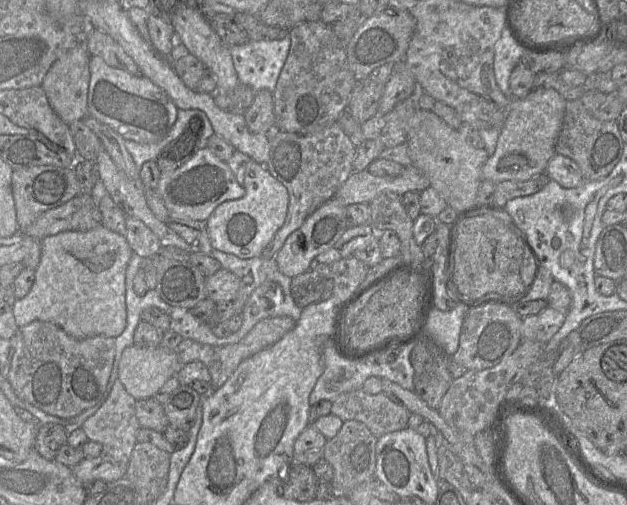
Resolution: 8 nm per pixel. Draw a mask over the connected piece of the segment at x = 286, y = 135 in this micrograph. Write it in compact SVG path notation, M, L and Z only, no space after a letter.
M337 122L310 135L274 130L270 134L269 159L264 167L287 189L289 204L286 219L261 256L274 258L287 237L297 230L319 206L334 194L352 173L356 147Z

